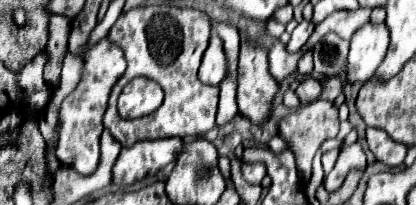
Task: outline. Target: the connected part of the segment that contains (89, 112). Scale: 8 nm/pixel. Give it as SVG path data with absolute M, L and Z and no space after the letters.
M102 38L90 46L84 54L84 70L80 82L72 94L68 94L60 108L60 140L56 148L56 158L62 166L74 168L80 176L93 174L100 160L100 134L102 134L102 116L106 112L106 102L112 86L126 70L126 58L122 48L118 48L108 38Z

